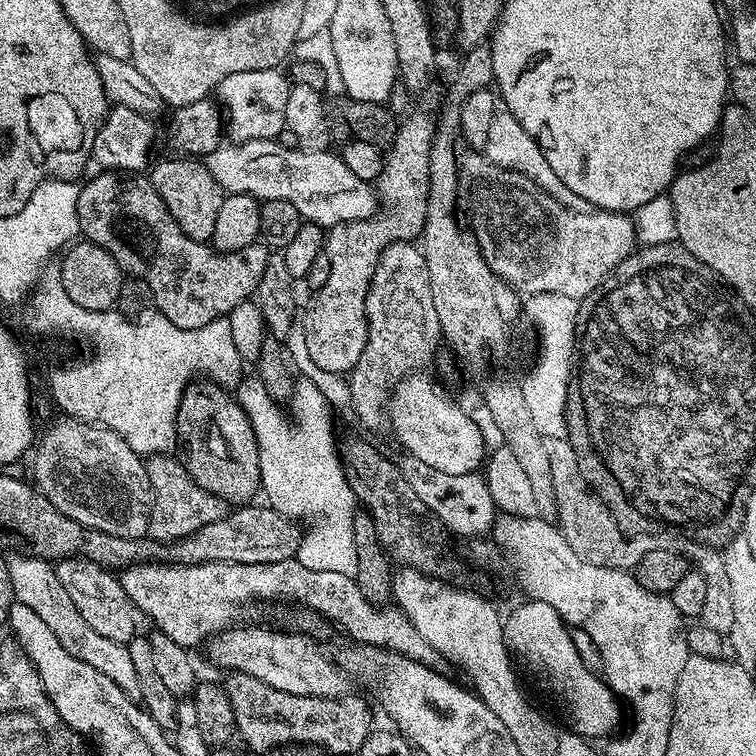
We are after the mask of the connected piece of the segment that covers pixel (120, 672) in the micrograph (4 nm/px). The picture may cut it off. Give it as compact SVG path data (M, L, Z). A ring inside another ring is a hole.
M12 554L7 557L8 573L10 574L10 586L15 603L22 606L30 606L46 626L58 638L66 654L86 662L86 666L94 666L110 682L118 682L120 689L130 697L131 700L139 701L140 687L138 686L138 674L134 671L134 661L130 658L128 645L110 642L110 638L102 638L98 630L93 630L87 624L86 618L78 614L74 602L70 602L70 594L62 590L62 586L56 577L56 569L47 560L39 560L37 556L27 554Z

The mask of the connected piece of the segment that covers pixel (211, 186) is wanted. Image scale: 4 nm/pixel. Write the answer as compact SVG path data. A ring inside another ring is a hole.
M157 159L151 165L150 179L154 190L158 190L158 198L166 202L166 210L170 210L182 234L195 240L211 241L214 234L214 222L218 219L218 210L222 207L226 193L218 186L218 182L214 182L214 174L210 174L208 165L203 159L176 159L180 160L158 161Z

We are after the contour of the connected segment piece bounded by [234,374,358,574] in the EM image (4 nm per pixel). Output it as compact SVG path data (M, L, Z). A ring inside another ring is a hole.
M256 374L245 375L234 389L234 395L250 418L250 426L260 447L260 487L262 496L268 499L265 500L267 507L273 508L278 514L289 516L304 527L295 560L302 562L302 566L310 566L310 570L331 570L334 574L342 574L344 564L348 570L357 571L358 558L354 554L352 517L357 511L358 503L343 474L338 437L336 438L336 432L332 429L332 408L328 405L323 390L312 380L297 379L292 397L286 404L292 421L288 421L280 413L281 405L272 400Z

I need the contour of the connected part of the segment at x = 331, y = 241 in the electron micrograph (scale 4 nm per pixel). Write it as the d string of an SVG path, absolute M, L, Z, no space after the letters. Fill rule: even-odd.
M416 112L409 120L401 119L396 129L396 138L390 145L393 152L383 157L380 177L374 182L374 189L382 205L378 214L372 215L368 220L342 222L327 229L323 255L330 258L330 275L326 278L326 286L311 293L312 301L309 302L308 309L305 312L303 309L302 312L304 348L308 351L313 366L321 368L324 372L351 373L358 358L362 358L362 350L368 337L368 319L364 313L366 294L370 290L378 258L386 250L386 246L415 241L424 231L426 206L430 194L430 150L435 133L436 120L433 117Z

